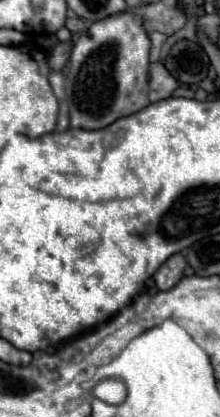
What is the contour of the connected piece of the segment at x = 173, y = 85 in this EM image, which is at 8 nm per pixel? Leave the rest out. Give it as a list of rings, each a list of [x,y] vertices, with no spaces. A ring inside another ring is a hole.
[[[152,62],[150,64],[150,102],[170,98],[176,88],[178,88],[178,82],[174,80],[174,76],[170,76],[164,64]]]

